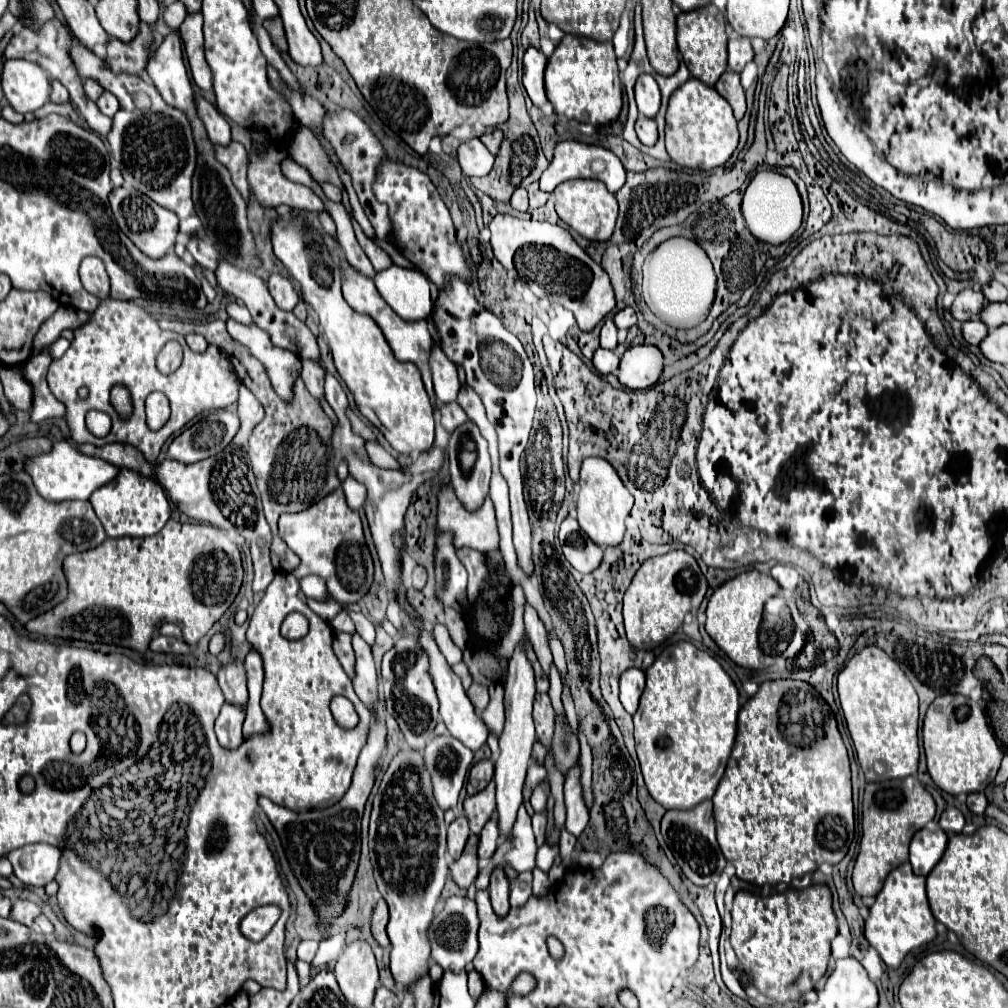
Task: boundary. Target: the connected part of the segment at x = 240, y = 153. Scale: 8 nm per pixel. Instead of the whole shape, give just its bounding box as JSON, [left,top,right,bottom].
[215,142,247,200]

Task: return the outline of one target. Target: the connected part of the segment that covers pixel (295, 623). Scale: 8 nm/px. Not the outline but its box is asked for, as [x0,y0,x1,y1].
[281,612,309,638]

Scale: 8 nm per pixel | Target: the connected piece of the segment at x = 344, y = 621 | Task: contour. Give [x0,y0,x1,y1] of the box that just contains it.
[331,612,355,632]

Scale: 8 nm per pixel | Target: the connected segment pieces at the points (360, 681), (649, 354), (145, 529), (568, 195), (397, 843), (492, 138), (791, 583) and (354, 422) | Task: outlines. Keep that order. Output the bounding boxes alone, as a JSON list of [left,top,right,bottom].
[[259,631,385,932],[619,346,663,390],[89,468,171,538],[555,180,617,240],[369,748,449,988],[481,130,503,154],[771,564,799,590],[347,408,377,442]]

